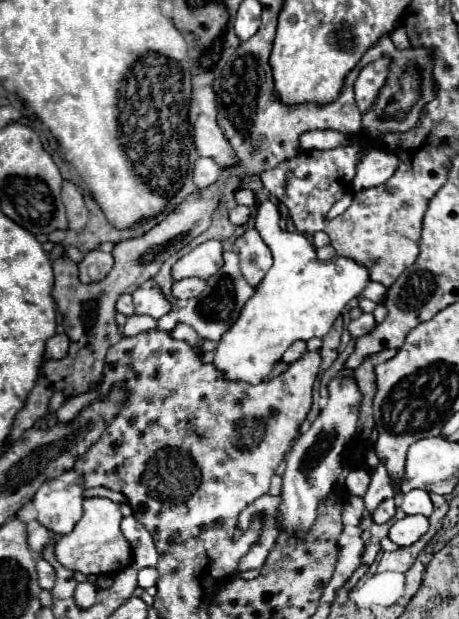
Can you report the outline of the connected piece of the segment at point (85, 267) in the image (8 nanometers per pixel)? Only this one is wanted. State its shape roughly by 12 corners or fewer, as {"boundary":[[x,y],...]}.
{"boundary":[[91,250],[77,264],[79,280],[99,282],[113,267],[113,256]]}

